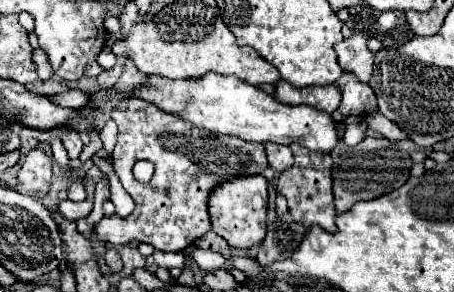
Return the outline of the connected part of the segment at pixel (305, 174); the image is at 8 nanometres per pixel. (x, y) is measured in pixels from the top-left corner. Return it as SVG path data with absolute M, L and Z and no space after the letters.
M291 144L295 162L289 170L281 172L277 178L277 192L281 192L287 198L289 212L293 214L295 222L301 222L303 226L321 226L327 232L335 232L335 204L333 204L333 192L331 192L331 156L307 150L299 144Z

